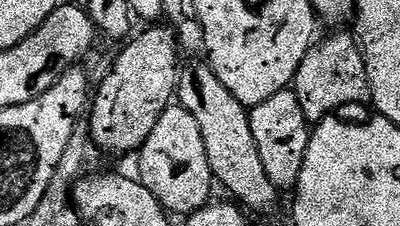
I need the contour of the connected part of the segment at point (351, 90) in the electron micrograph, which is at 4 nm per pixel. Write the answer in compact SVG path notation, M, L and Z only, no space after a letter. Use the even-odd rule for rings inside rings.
M348 30L333 32L336 33L326 37L321 44L320 41L313 43L306 58L302 58L302 66L298 66L296 71L294 91L298 98L298 106L302 106L302 114L312 126L339 113L339 108L344 108L347 104L360 104L363 100L367 101L370 96L366 62L359 39Z

